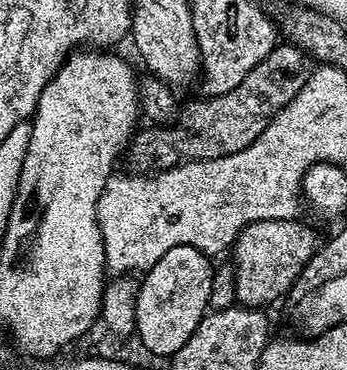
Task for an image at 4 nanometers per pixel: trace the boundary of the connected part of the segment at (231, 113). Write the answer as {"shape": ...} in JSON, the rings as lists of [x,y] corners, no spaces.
{"shape":[[[289,44],[275,45],[274,50],[268,52],[268,56],[264,56],[264,60],[260,60],[260,64],[256,64],[256,68],[252,68],[252,72],[248,72],[248,76],[244,76],[244,80],[236,84],[236,88],[232,88],[232,92],[202,100],[206,102],[190,102],[187,106],[183,105],[173,125],[159,125],[157,128],[148,128],[150,130],[139,129],[128,146],[130,162],[134,165],[131,167],[138,172],[157,172],[179,165],[180,160],[204,162],[207,158],[223,158],[240,152],[254,142],[256,136],[260,136],[270,119],[291,102],[296,92],[304,86],[308,74],[305,61],[307,62],[307,59],[298,47]]]}

